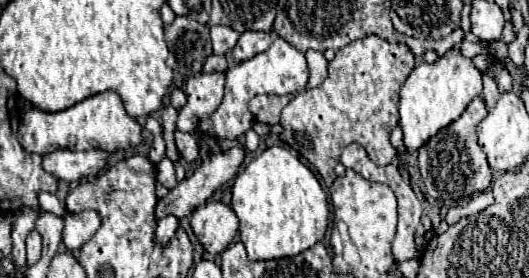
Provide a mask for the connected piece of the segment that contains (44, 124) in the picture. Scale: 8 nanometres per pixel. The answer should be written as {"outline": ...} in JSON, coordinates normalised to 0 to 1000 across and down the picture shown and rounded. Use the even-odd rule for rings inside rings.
{"outline":[[[198,327],[187,342],[176,342],[123,399],[108,406],[81,406],[74,392],[55,392],[32,471],[32,500],[47,543],[89,558],[108,536],[130,536],[130,543],[164,543],[164,536],[198,536],[206,550],[221,536],[240,536],[267,514],[267,457],[255,428],[248,428],[221,335]]]}

